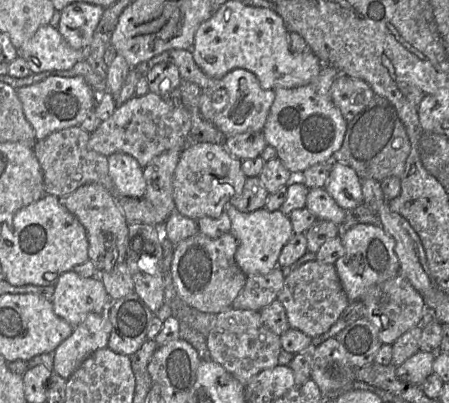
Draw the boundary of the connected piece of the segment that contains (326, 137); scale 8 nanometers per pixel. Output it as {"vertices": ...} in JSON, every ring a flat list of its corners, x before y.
{"vertices":[[322,65,317,77,309,84,275,89,263,135,266,143,275,148,276,158,295,178,312,165,332,161,333,153,342,145,348,122,330,96,331,85,338,75,332,66]]}

